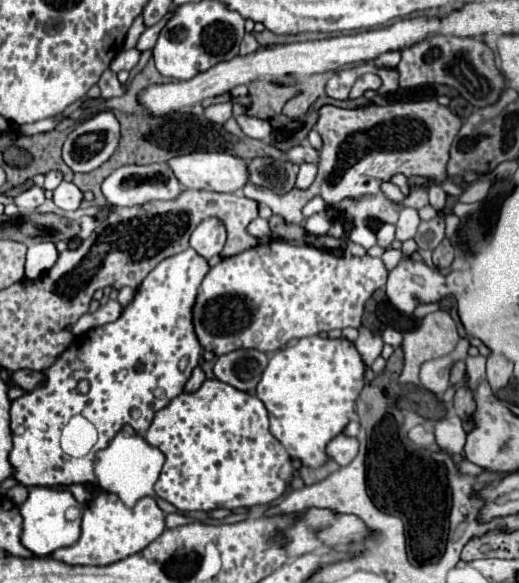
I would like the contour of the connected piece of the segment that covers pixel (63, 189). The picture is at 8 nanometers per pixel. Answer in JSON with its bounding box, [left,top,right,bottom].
[54,182,84,210]

